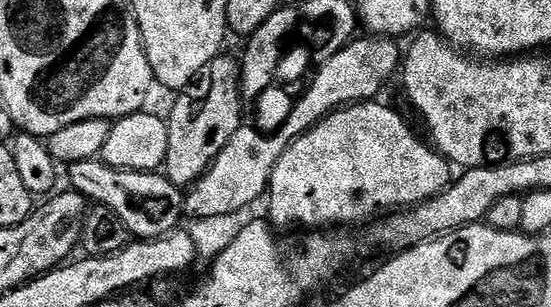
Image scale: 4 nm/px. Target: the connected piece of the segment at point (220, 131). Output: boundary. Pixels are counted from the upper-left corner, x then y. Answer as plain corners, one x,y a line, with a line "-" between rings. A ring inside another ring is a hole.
221,53
179,92
172,112
166,115
168,152
163,170
168,179
181,189
187,189
208,172
212,162
226,149
230,137
242,126
240,120
240,64
227,53

